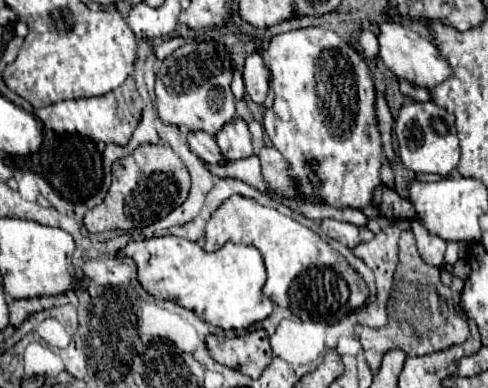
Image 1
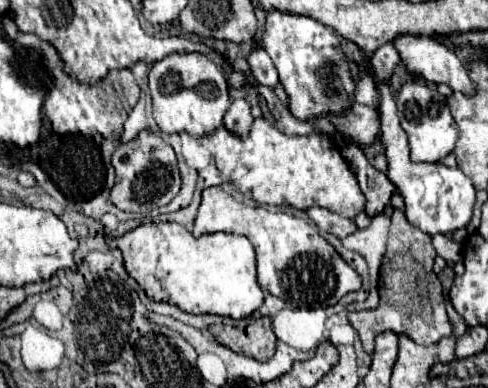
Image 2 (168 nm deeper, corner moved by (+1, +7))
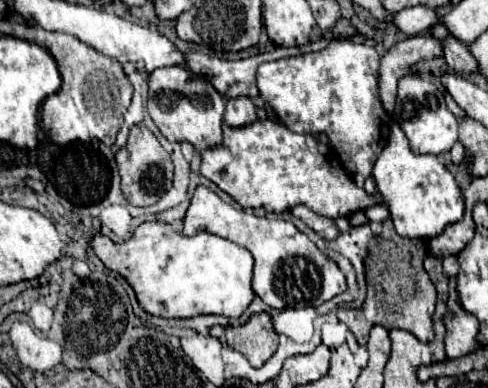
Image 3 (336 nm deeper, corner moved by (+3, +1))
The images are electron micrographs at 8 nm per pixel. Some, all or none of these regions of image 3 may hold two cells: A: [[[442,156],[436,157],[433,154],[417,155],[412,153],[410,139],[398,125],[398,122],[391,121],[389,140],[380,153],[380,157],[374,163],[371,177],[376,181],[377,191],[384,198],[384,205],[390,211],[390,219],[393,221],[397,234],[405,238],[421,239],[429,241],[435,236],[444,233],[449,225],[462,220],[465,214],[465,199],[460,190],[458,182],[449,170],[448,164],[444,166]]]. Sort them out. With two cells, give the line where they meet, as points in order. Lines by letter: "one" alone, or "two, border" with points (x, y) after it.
A: one

